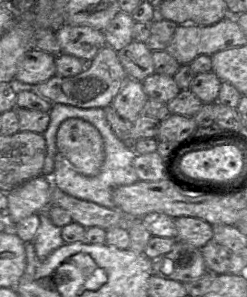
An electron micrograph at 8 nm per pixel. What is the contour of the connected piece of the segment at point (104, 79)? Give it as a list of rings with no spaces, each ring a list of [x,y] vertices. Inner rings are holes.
[[[105,45],[96,56],[86,64],[84,70],[76,76],[53,76],[36,85],[17,85],[18,89],[32,90],[53,104],[67,104],[79,108],[105,108],[112,104],[124,83],[128,80],[117,51]]]

